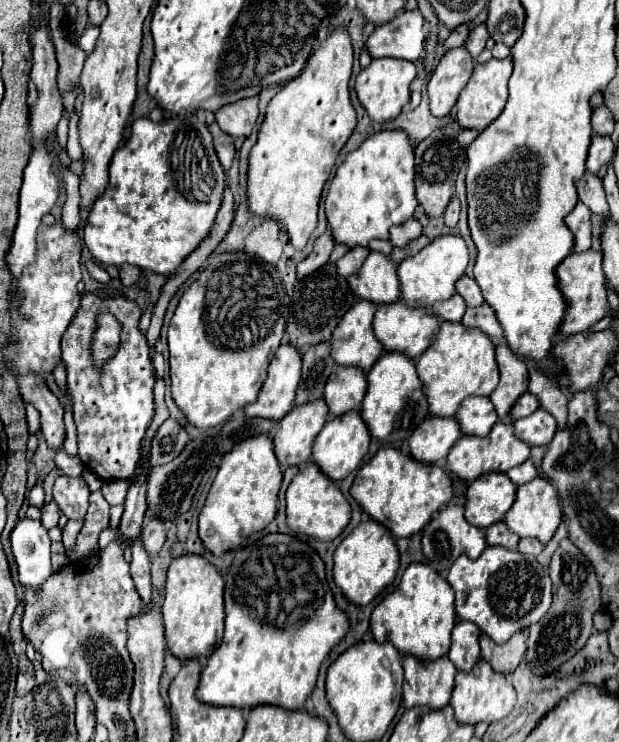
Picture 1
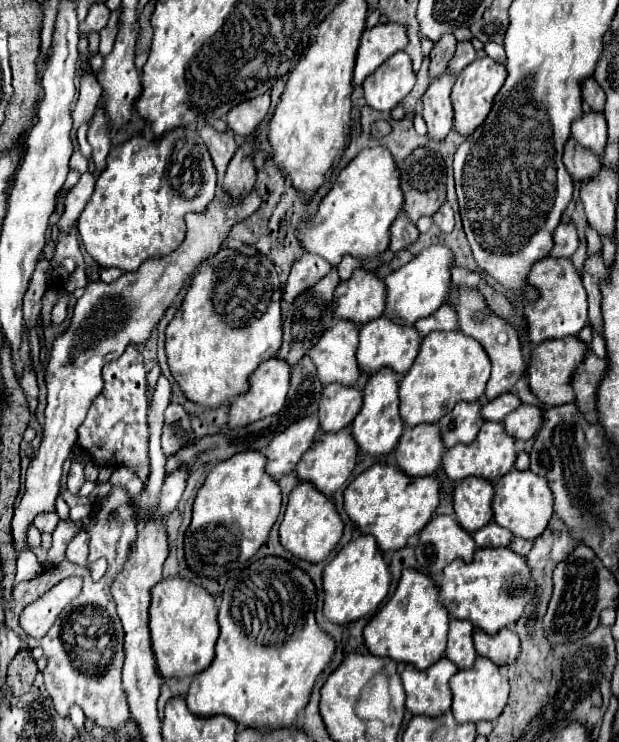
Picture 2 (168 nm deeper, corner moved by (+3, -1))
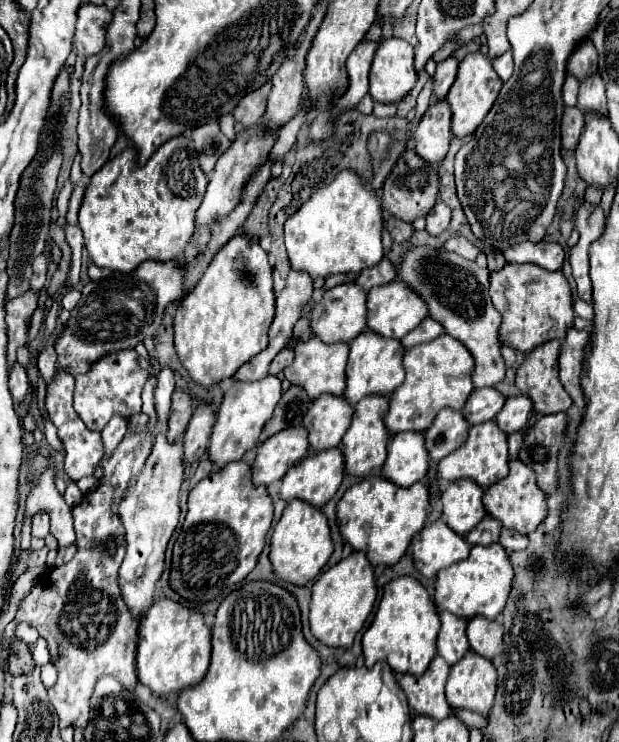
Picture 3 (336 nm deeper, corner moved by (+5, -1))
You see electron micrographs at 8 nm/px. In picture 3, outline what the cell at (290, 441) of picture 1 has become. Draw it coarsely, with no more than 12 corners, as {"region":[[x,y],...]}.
{"region":[[304,426],[274,434],[252,462],[254,484],[278,482],[308,454]]}

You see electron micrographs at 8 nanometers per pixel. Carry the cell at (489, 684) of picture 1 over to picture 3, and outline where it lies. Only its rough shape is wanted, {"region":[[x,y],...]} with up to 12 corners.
{"region":[[472,650],[452,666],[452,710],[488,714],[498,674]]}

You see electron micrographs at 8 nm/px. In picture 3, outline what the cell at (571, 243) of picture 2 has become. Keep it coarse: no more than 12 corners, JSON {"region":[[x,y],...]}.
{"region":[[524,242],[504,252],[506,262],[560,270],[564,248]]}

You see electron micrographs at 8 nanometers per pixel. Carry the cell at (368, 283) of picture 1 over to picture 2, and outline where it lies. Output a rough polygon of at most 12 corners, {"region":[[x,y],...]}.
{"region":[[358,268],[332,310],[358,326],[384,314],[384,282]]}

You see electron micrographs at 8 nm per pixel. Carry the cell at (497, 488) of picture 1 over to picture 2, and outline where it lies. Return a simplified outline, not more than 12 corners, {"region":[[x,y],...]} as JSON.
{"region":[[464,478],[454,490],[458,524],[476,532],[492,520],[494,488]]}

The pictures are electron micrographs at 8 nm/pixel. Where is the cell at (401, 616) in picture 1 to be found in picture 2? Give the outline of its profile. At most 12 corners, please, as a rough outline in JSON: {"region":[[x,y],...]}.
{"region":[[406,568],[364,626],[380,658],[426,670],[444,656],[448,610]]}

